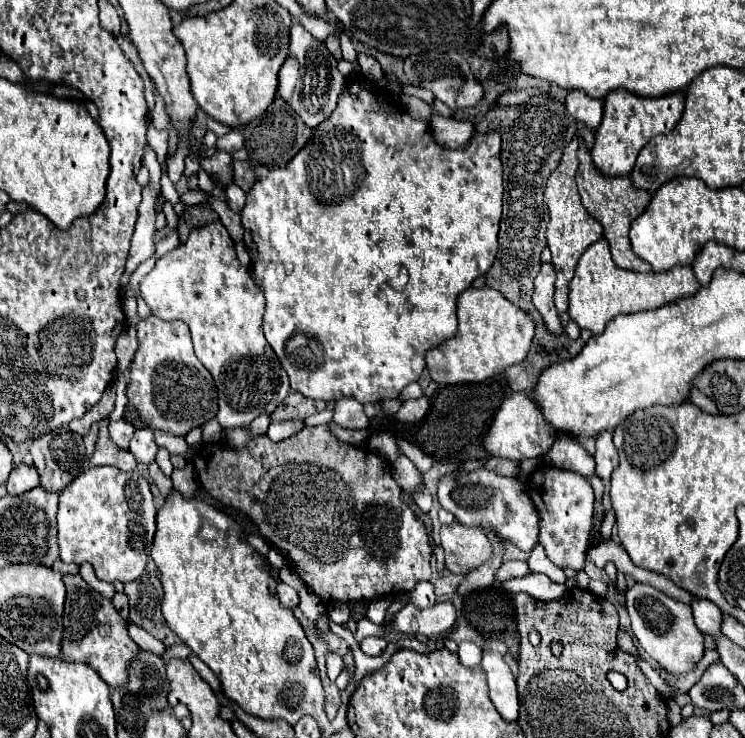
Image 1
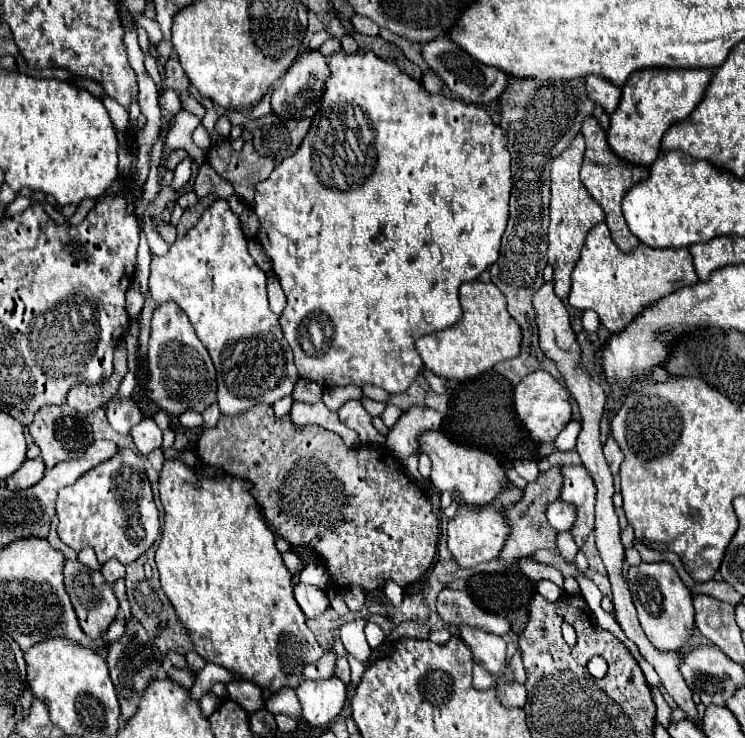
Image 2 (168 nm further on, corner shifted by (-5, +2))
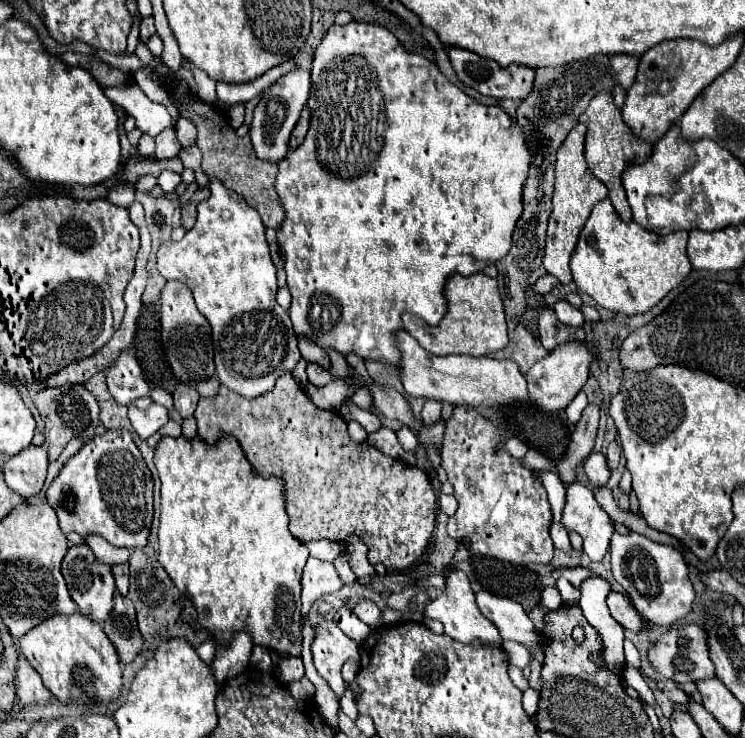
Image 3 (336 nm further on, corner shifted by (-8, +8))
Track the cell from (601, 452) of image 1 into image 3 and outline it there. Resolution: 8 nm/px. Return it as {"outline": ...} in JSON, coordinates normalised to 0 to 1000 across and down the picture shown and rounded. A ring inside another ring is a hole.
{"outline":[[[819,599],[816,610],[813,610],[813,621],[816,621],[816,634],[819,634],[819,637],[827,637],[830,626],[832,626],[832,615],[835,615],[832,604],[830,604],[827,599]]]}

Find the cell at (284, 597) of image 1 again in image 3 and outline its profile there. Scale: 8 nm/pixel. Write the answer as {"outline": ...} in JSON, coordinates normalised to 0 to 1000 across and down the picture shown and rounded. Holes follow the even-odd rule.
{"outline":[[[424,759],[411,762],[405,778],[405,835],[413,832],[421,813],[432,810],[435,805],[446,805],[462,794],[459,783],[454,780],[446,762]]]}

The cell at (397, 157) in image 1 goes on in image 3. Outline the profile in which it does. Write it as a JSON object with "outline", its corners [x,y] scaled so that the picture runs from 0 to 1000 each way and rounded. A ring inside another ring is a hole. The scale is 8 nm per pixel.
{"outline":[[[470,30],[462,35],[446,33],[427,65],[421,68],[419,81],[419,117],[416,117],[416,176],[411,182],[411,190],[392,206],[384,209],[384,214],[373,222],[373,241],[370,241],[370,257],[376,263],[376,271],[384,282],[384,298],[381,306],[373,312],[376,333],[384,339],[384,374],[387,374],[387,390],[392,398],[392,415],[389,415],[389,431],[395,439],[397,453],[416,455],[430,472],[451,472],[456,480],[478,477],[486,485],[510,485],[513,491],[523,496],[534,496],[537,477],[532,472],[529,453],[540,444],[537,425],[553,423],[564,428],[566,434],[585,439],[593,434],[599,423],[599,404],[593,401],[596,382],[604,371],[639,371],[647,369],[655,358],[663,358],[674,347],[682,344],[687,331],[687,317],[693,309],[693,301],[701,293],[701,255],[709,241],[711,228],[711,203],[706,198],[706,184],[695,168],[671,146],[671,144],[650,144],[623,127],[615,117],[601,111],[601,106],[588,95],[583,84],[574,79],[545,70],[534,51],[521,43],[518,38],[489,33],[489,30]],[[510,146],[515,146],[518,165],[510,176]]]}

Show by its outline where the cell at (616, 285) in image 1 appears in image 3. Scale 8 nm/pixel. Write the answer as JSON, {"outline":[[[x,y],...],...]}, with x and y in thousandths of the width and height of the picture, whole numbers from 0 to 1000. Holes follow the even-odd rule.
{"outline":[[[816,268],[805,271],[784,304],[765,350],[768,377],[779,396],[792,398],[805,415],[843,428],[878,417],[929,366],[921,347],[923,314],[894,320],[864,312],[851,298],[835,301]]]}

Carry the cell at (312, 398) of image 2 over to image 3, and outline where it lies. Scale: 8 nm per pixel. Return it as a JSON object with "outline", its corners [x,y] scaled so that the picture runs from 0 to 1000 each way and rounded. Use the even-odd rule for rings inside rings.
{"outline":[[[413,491],[411,504],[413,504],[413,515],[421,518],[421,523],[438,523],[446,515],[446,507],[421,491]]]}

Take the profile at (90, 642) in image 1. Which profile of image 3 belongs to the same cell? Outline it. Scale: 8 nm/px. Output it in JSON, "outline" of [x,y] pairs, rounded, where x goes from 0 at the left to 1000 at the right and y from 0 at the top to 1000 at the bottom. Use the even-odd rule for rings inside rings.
{"outline":[[[99,737],[91,743],[86,759],[83,759],[83,778],[86,786],[91,791],[94,808],[97,813],[105,818],[107,832],[123,837],[123,840],[134,840],[134,837],[145,837],[153,816],[153,780],[150,780],[150,770],[132,762],[132,756],[126,756],[126,748],[115,740],[115,737]]]}

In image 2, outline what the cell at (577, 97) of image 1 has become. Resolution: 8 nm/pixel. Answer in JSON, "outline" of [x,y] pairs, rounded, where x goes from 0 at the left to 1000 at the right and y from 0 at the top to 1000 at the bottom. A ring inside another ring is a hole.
{"outline":[[[788,103],[785,106],[785,122],[788,130],[793,130],[793,138],[807,144],[815,154],[826,152],[831,133],[834,133],[834,119],[820,114],[817,108],[809,108],[807,103]]]}

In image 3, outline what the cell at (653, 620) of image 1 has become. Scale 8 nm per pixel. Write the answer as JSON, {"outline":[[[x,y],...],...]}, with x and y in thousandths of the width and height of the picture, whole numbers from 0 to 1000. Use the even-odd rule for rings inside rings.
{"outline":[[[824,724],[819,732],[821,751],[821,778],[824,786],[843,802],[851,824],[872,843],[886,848],[905,848],[915,840],[932,813],[932,799],[923,786],[923,767],[905,740],[883,737],[862,724]]]}

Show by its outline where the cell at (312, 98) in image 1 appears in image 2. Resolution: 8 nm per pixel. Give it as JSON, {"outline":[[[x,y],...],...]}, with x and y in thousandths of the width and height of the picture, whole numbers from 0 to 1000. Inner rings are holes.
{"outline":[[[420,65],[407,68],[364,127],[366,152],[372,152],[380,160],[420,160],[423,149],[428,146],[428,136],[436,125],[436,111],[442,106],[444,106],[444,95],[439,92],[439,76],[434,76],[428,68]]]}

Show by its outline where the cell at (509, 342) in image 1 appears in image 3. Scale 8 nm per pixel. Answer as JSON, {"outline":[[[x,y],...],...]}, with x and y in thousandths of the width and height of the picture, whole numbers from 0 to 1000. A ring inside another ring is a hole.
{"outline":[[[647,369],[636,374],[607,371],[599,379],[596,401],[601,407],[601,423],[585,442],[566,436],[566,431],[556,425],[540,425],[542,447],[553,453],[569,474],[585,482],[601,482],[601,480],[655,482],[666,474],[674,474],[682,466],[682,442],[679,442],[677,415],[668,396],[668,382],[663,377]]]}

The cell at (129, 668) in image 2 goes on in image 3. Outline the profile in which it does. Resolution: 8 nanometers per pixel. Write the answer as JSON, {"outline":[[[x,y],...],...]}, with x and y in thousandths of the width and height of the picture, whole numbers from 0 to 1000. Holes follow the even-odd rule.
{"outline":[[[156,805],[153,808],[153,827],[148,829],[148,837],[140,843],[140,856],[153,870],[158,889],[164,897],[177,897],[180,889],[191,878],[191,859],[183,848],[183,827],[174,810]]]}

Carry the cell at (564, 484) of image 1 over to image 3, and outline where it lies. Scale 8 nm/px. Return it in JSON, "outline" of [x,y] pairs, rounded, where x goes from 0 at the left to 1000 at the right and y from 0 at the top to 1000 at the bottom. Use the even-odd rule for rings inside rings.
{"outline":[[[795,612],[792,621],[787,621],[787,626],[784,626],[784,637],[797,661],[811,659],[819,648],[819,637],[813,631],[813,618],[808,612]]]}

